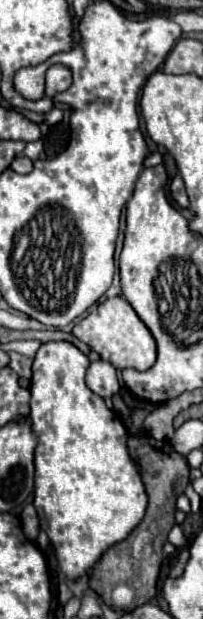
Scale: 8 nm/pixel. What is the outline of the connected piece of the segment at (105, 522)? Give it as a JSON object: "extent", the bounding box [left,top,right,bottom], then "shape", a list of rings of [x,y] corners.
{"extent":[29,342,147,580],"shape":[[[47,342],[47,344],[41,344],[41,348],[37,350],[37,356],[33,362],[33,378],[31,378],[31,414],[29,416],[33,420],[33,432],[39,436],[39,444],[35,448],[35,502],[33,504],[37,508],[37,518],[39,518],[41,528],[47,532],[47,536],[51,538],[51,542],[55,546],[59,568],[69,580],[77,580],[81,576],[87,576],[93,570],[95,562],[101,558],[101,554],[111,544],[121,542],[129,536],[129,532],[141,522],[145,508],[147,508],[147,494],[145,494],[141,476],[137,472],[137,464],[131,460],[131,456],[127,452],[127,430],[125,430],[121,418],[103,404],[103,398],[93,394],[87,388],[87,384],[85,384],[87,366],[89,366],[89,358],[83,352],[79,352],[73,344],[69,344],[69,342]]]}

